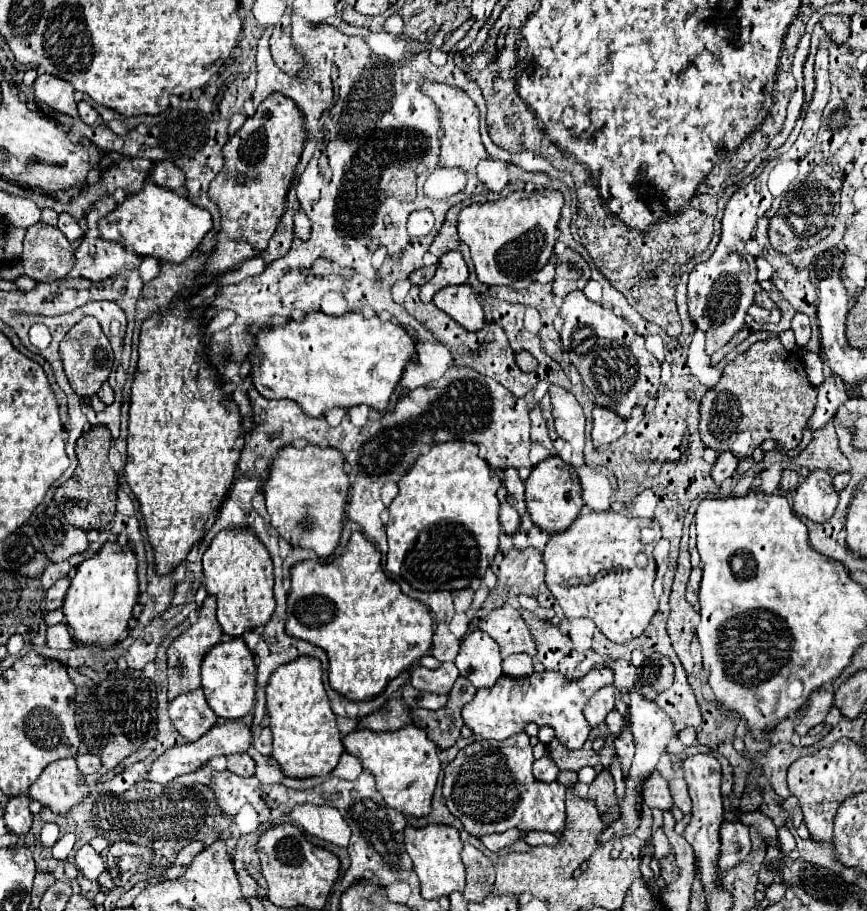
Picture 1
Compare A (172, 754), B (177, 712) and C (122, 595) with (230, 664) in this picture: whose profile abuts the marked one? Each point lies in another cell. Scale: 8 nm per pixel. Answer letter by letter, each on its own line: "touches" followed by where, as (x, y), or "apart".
A: touches (229, 719)
B: touches (208, 704)
C: apart

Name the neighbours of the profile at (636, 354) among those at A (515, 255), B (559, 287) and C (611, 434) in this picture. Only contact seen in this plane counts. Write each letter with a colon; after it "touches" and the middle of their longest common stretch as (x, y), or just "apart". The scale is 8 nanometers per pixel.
A: apart
B: touches (572, 290)
C: touches (612, 410)

